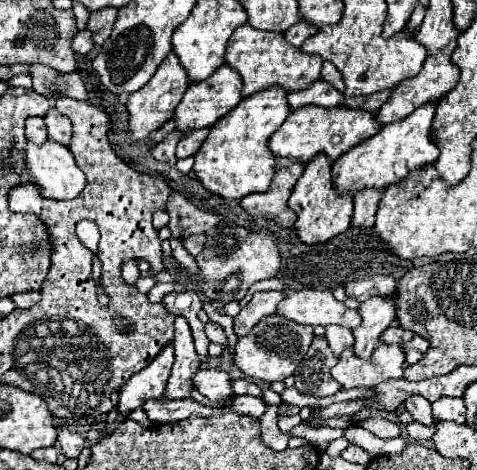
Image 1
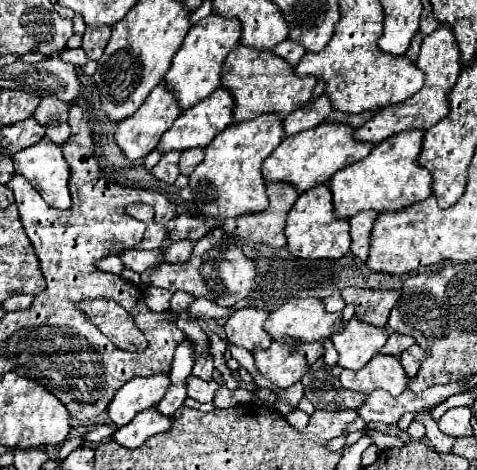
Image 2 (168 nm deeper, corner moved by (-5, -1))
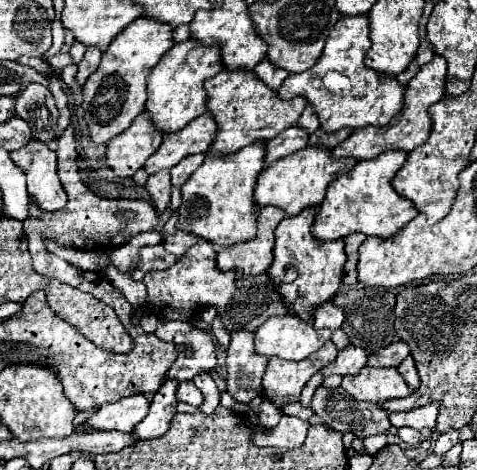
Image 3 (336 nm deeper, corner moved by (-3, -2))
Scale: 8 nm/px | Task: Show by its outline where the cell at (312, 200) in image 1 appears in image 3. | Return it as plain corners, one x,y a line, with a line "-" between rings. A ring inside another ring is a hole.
303,209
297,217
285,217
277,229
275,229
275,259
269,267
269,275
275,285
279,285
279,293
283,295
283,301
293,305
293,313
297,313
301,319
313,317
313,309
325,301
329,301
339,285
341,285
341,273
345,265
345,243
343,239
335,241
321,241
311,233
311,225
315,221
315,209
-
287,269
297,269
297,279
291,285
281,283

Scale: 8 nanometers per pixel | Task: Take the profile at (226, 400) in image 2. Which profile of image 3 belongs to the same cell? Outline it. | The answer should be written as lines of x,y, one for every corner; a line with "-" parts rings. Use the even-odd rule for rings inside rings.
201,373
201,375
197,375
193,381
195,381
195,385
199,387
199,391
201,391
203,397
205,397
205,401
201,403
199,409
201,409
203,413
213,413
213,411
219,407
219,399
221,399
221,393
219,393
215,381
211,379
209,373

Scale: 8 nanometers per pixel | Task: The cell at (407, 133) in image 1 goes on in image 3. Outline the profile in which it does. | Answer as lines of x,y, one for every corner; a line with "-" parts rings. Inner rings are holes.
385,151
381,157
359,161
349,173
339,175
335,181
329,183
327,195
323,203
317,209
317,217
313,223
313,233
319,239
337,239
347,237
349,233
361,231
365,235
379,235
379,237
391,237
397,233
403,225
407,225
419,211
413,205
413,201
401,197
391,181
405,163
407,153
405,151

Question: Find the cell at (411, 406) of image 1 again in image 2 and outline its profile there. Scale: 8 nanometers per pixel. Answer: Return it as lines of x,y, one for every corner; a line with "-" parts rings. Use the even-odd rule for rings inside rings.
417,414
415,420
419,420
419,422
425,424
425,428
427,428
427,438
431,440
435,452
441,452
441,454
449,454
449,452
451,452
455,438
443,434
443,432
437,428
437,422
435,422
429,414

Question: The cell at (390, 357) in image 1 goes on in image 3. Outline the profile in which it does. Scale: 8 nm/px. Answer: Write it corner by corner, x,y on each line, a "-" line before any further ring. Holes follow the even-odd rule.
365,365
357,375
345,375
341,387
361,401
387,401
395,397
405,397
413,389
405,383
395,367
369,367

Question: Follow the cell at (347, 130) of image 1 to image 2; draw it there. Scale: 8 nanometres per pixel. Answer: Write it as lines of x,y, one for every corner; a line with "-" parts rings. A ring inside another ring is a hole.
319,124
307,132
299,132
297,136
285,138
271,152
271,156
263,162
263,180
265,180
265,184
287,182
299,194
303,194
309,188
329,182
329,178
337,170
363,160
371,152
371,148
373,148
373,144
357,142
353,138
353,130
345,124

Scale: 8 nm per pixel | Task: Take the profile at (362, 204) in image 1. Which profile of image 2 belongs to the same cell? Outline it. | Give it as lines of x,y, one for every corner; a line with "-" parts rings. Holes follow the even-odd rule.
361,212
359,216
353,216
349,220
349,224
351,224
351,254
357,256
361,262
367,260
369,240
371,240
369,236
371,236
375,218
377,218
375,212

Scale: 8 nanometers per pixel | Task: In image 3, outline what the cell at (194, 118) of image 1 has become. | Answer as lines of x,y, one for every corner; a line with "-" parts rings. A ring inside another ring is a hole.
203,113
201,117
193,119
177,133
167,133
159,149
147,159
145,163
147,173
151,175
161,169
171,169
187,155
205,153
215,141
215,133
217,133
217,125
213,121
213,115
209,113

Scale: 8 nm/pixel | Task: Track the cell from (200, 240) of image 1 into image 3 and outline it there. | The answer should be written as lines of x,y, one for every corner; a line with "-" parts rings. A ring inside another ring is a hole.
161,243
159,245
153,245
153,247
141,249
139,257
141,257
141,261
139,261
139,269
141,271
169,269
177,261
177,257
173,253
169,253
169,251
165,251

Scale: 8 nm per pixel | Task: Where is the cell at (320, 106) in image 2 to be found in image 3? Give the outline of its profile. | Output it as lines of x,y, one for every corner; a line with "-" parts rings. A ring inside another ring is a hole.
293,125
289,129
283,129
277,137
273,137
271,141
265,143
265,167
271,165
273,161
289,155
289,153
295,153
297,149
303,149
307,145
307,131
299,125

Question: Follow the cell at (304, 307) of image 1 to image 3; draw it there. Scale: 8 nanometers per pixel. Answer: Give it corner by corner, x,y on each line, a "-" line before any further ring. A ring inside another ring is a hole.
287,313
287,315
275,315
275,317
269,317
257,331
255,331
255,349
259,355
265,355
265,357
283,357
283,359
293,359
293,361
299,361
299,359
305,359
309,357
313,351
317,351
325,341
331,339
331,329
315,329
313,327
313,321
303,321
299,319
297,315
293,313

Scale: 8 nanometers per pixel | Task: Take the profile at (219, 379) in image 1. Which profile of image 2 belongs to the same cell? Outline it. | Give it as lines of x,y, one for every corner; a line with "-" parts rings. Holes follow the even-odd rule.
193,374
187,378
187,396
197,400
197,402
211,402
217,388
219,388
219,384
215,380
205,382
205,380
199,380

